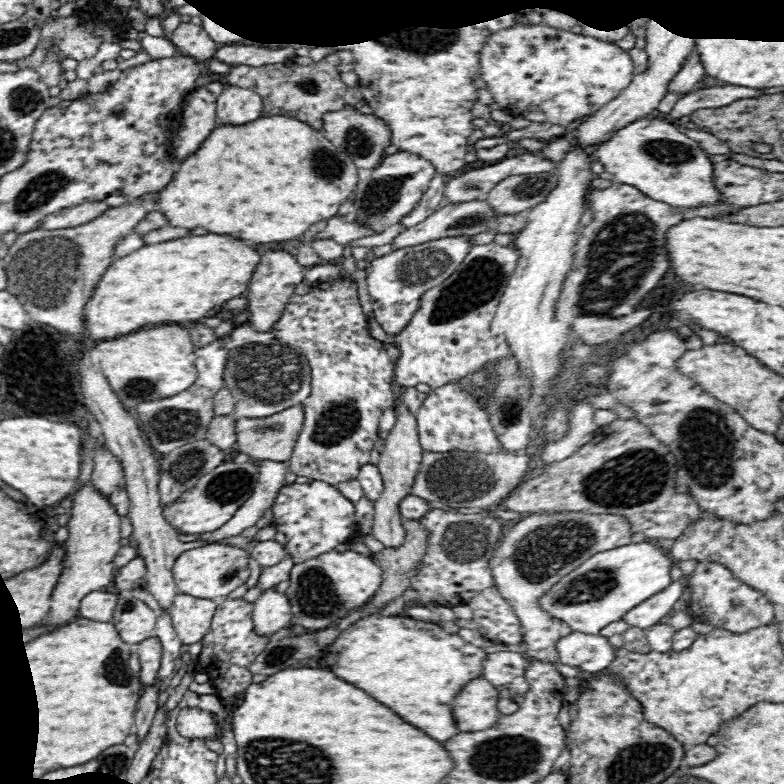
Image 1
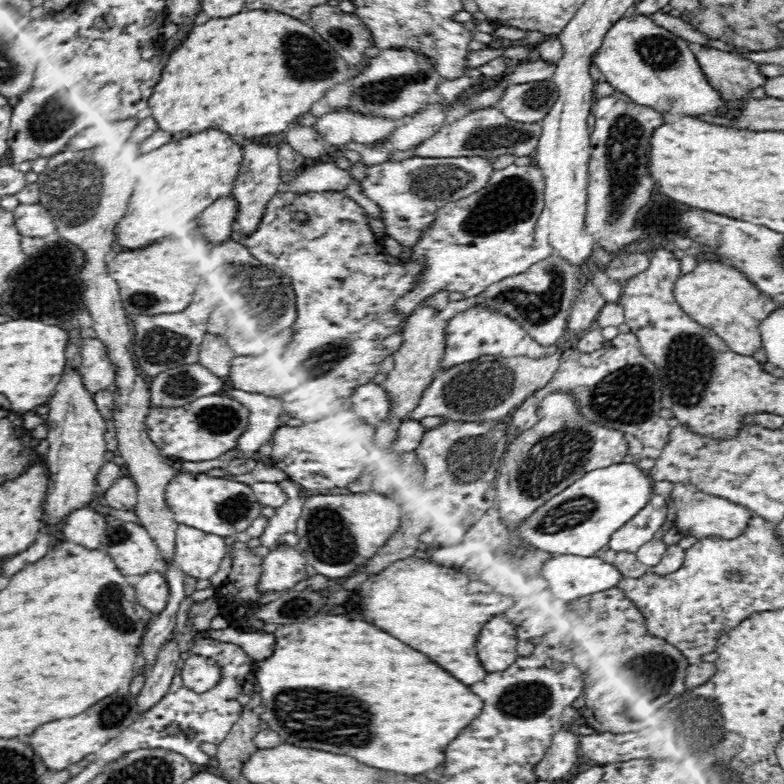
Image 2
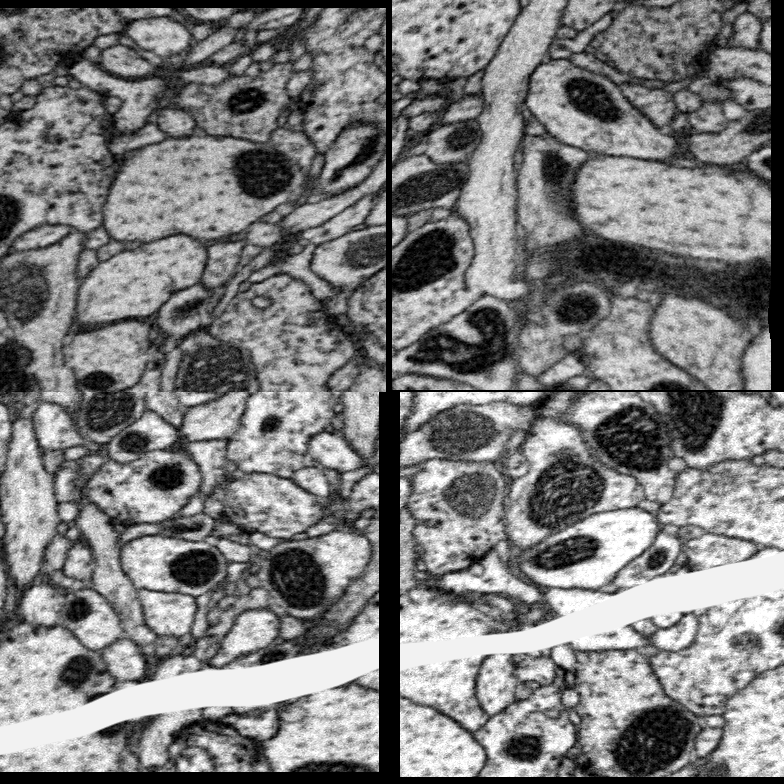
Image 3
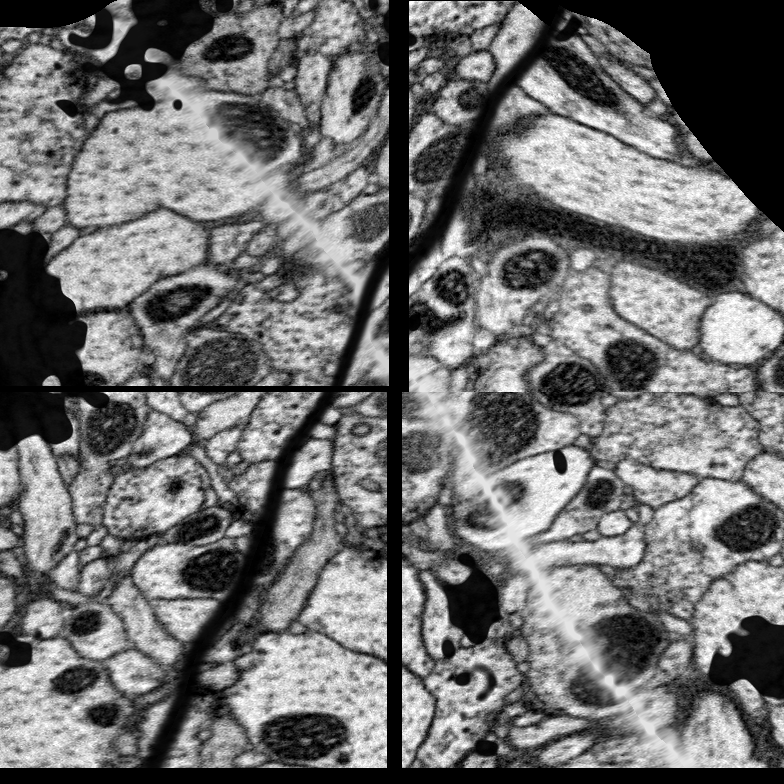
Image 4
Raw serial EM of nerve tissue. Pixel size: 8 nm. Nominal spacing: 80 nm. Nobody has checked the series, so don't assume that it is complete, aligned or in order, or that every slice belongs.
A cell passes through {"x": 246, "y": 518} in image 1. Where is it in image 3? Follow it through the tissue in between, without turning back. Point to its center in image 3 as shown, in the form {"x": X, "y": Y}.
{"x": 210, "y": 456}

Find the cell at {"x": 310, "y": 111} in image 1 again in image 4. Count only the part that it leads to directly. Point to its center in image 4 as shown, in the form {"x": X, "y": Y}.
{"x": 231, "y": 55}

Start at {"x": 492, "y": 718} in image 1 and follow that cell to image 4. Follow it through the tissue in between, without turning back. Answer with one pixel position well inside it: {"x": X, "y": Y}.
{"x": 443, "y": 626}

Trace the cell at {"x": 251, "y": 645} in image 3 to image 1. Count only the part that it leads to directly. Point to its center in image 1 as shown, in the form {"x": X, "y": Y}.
{"x": 271, "y": 616}

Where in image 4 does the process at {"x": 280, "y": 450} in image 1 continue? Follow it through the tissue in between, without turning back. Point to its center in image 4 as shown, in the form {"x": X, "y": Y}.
{"x": 231, "y": 412}

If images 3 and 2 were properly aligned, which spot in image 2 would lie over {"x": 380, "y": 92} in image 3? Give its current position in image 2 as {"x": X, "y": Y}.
{"x": 447, "y": 11}

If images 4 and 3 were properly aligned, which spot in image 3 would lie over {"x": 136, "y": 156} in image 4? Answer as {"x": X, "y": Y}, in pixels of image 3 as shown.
{"x": 157, "y": 184}

